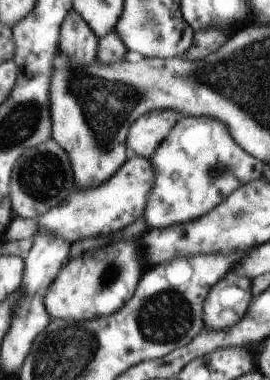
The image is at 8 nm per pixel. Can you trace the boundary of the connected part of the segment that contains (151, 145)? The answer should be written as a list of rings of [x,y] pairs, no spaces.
[[[173,110],[151,111],[139,116],[127,131],[127,152],[130,156],[149,158],[155,154],[171,128],[177,124],[179,112]]]

